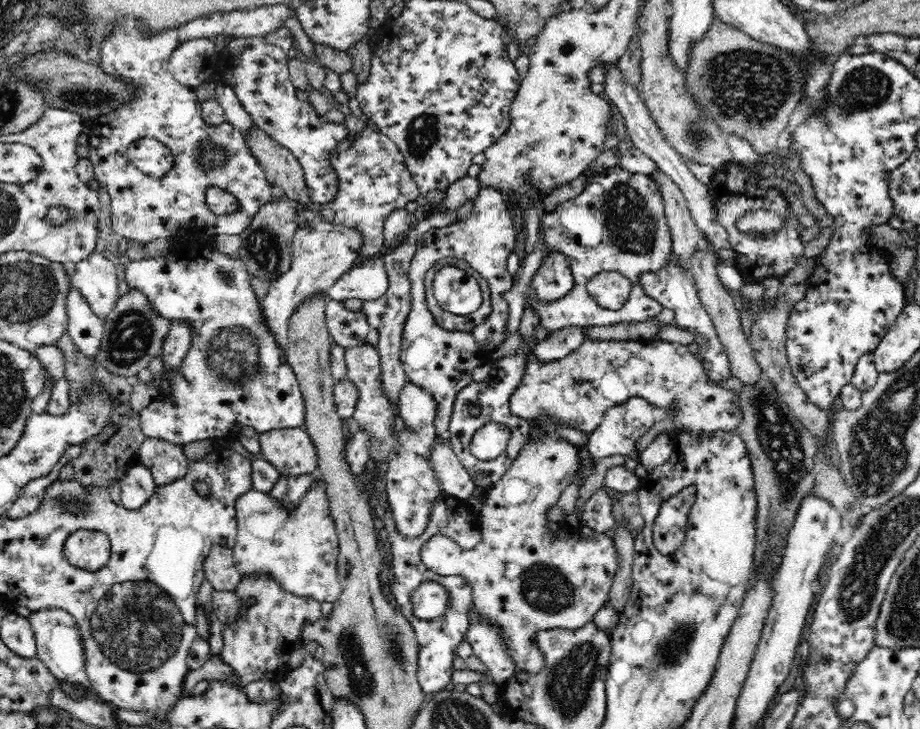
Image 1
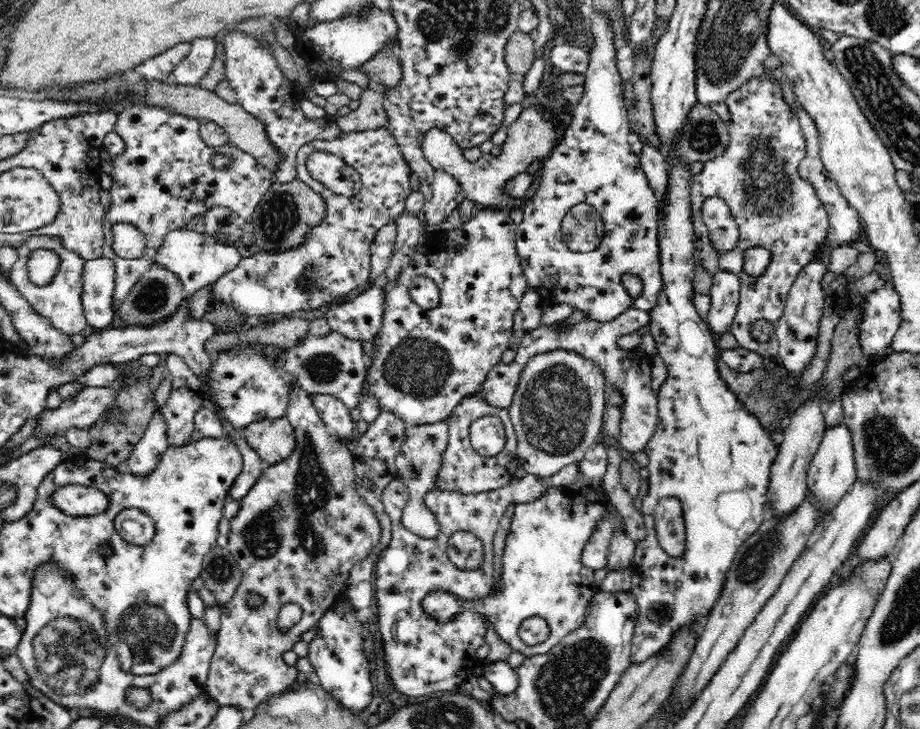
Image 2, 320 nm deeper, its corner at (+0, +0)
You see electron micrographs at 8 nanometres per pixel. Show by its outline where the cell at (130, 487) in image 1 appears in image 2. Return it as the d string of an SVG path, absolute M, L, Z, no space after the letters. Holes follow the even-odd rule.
M158 408L152 415L148 428L140 442L133 448L130 458L125 461L127 472L142 476L152 472L168 447L166 419L164 419L164 415L160 413L160 408Z

